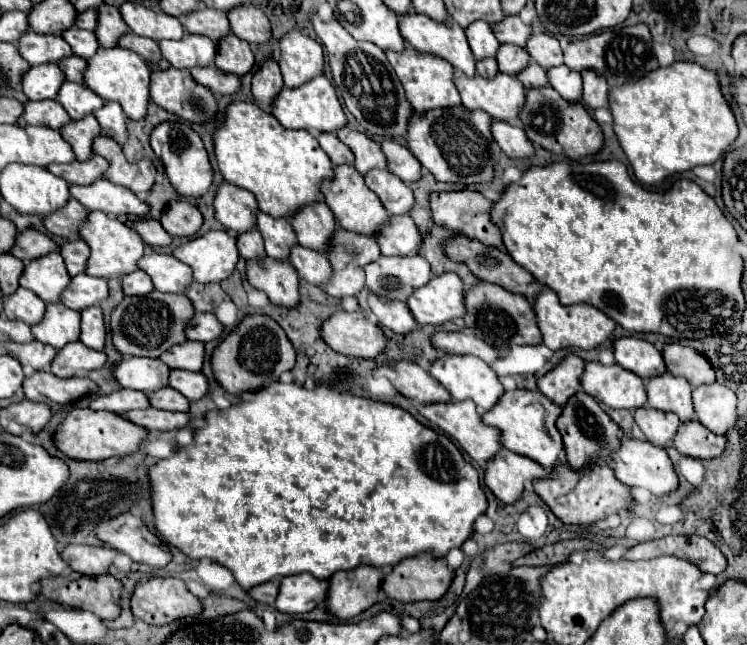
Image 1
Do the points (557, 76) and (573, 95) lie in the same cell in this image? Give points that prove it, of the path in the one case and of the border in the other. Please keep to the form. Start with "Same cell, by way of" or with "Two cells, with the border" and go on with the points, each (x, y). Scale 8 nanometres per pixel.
Same cell, by way of (562, 87)

